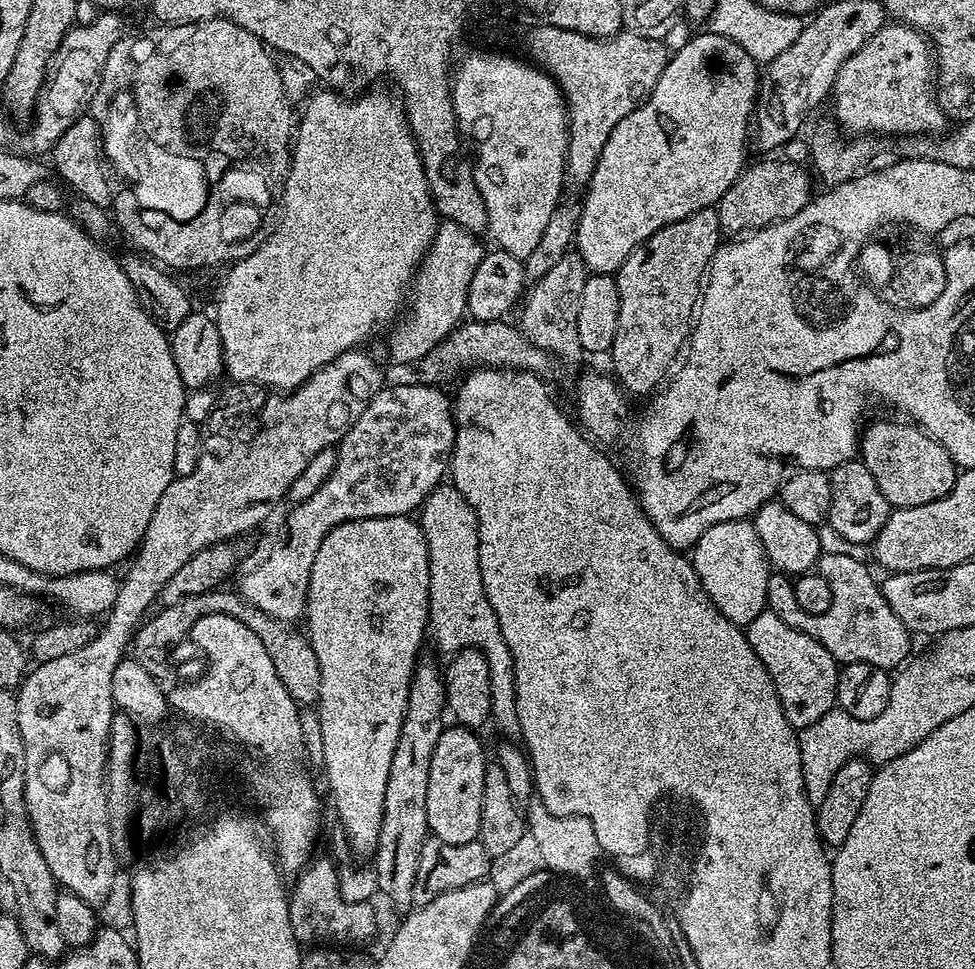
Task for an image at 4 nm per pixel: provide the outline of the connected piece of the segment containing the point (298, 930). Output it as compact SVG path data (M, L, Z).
M314 858L301 869L297 875L296 886L291 889L288 909L290 910L290 924L297 941L304 946L317 944L343 944L342 942L371 941L376 936L376 918L369 902L348 904L340 894L337 865L333 859L319 860Z

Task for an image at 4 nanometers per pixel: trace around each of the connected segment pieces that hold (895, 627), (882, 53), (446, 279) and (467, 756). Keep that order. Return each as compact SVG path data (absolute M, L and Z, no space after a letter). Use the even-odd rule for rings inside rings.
M868 564L856 568L856 576L852 576L852 600L848 600L848 608L840 604L840 616L800 612L798 627L826 646L828 653L841 665L866 662L875 668L896 670L909 659L913 637L908 627L890 610L880 593L880 584L871 584L871 574Z
M885 23L884 28L878 30L874 38L870 38L870 42L863 44L838 70L830 93L831 102L836 111L835 123L848 134L879 134L895 138L940 134L945 131L946 117L940 103L936 101L934 87L934 49L928 37L909 24Z
M447 218L437 223L428 253L412 277L406 307L395 321L391 329L392 337L388 340L388 352L400 364L415 365L423 360L430 350L434 350L434 346L441 344L465 319L470 281L478 271L478 266L482 266L486 247L470 229L462 225L460 220Z
M459 726L445 727L430 758L430 776L426 782L426 822L429 833L442 842L461 844L477 839L482 822L482 782L484 748L475 731Z

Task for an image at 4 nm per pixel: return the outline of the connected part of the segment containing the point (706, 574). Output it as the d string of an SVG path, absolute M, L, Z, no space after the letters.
M751 519L718 522L718 526L710 526L696 539L690 559L710 602L714 602L716 609L730 618L730 622L747 626L769 607L767 580L770 565Z

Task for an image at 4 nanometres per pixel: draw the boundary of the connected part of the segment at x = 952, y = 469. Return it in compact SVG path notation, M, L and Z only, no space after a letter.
M876 420L872 425L863 429L858 449L859 459L863 460L866 470L878 482L878 490L882 490L882 498L893 509L913 508L914 506L926 506L926 502L934 502L946 494L956 484L958 469L952 461L952 455L943 448L938 441L932 439L927 432L911 423L899 424L896 420Z

